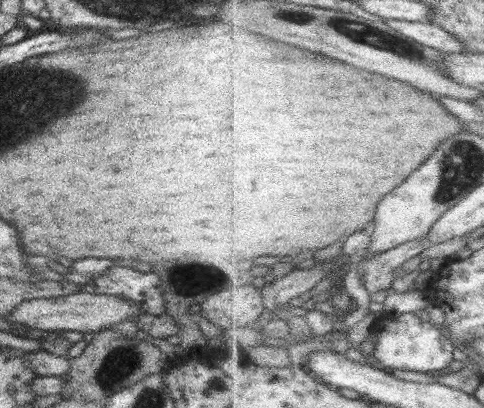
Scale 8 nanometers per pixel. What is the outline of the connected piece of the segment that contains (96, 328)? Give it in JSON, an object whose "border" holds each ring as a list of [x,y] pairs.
{"border":[[[80,291],[68,296],[59,296],[54,298],[38,298],[20,302],[10,314],[6,314],[2,319],[16,322],[16,324],[26,325],[32,329],[49,331],[54,333],[74,331],[83,334],[99,333],[105,329],[110,329],[120,322],[136,320],[141,316],[140,305],[124,299],[124,297],[94,294]]]}

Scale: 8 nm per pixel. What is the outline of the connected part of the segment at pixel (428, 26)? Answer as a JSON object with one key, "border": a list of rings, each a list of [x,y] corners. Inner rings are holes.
{"border":[[[392,18],[386,19],[386,24],[400,34],[406,35],[422,45],[437,48],[446,54],[466,53],[467,44],[436,23],[394,20]]]}

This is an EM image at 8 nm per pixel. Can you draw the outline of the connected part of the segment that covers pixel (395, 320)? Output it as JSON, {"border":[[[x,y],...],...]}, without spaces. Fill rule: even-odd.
{"border":[[[384,312],[375,322],[368,339],[373,339],[376,350],[371,357],[374,364],[387,370],[402,369],[427,373],[431,370],[444,370],[454,362],[454,350],[457,345],[450,335],[434,322],[424,322],[415,312],[396,314]],[[376,331],[377,336],[371,336]]]}

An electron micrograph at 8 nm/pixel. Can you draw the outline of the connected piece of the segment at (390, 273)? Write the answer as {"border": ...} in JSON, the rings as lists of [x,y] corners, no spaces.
{"border":[[[428,237],[397,246],[372,259],[364,260],[359,267],[359,276],[364,279],[372,293],[390,290],[394,286],[392,282],[396,278],[396,268],[406,265],[408,260],[412,260],[430,247],[432,241]]]}

